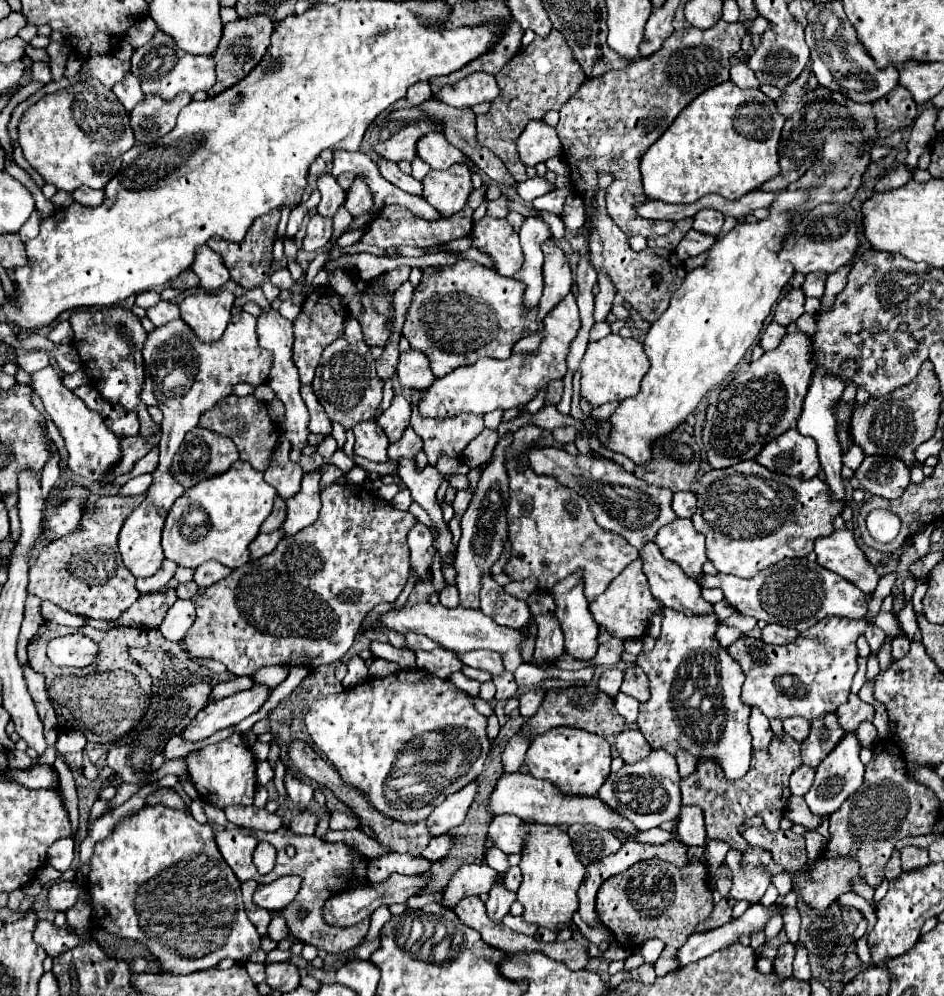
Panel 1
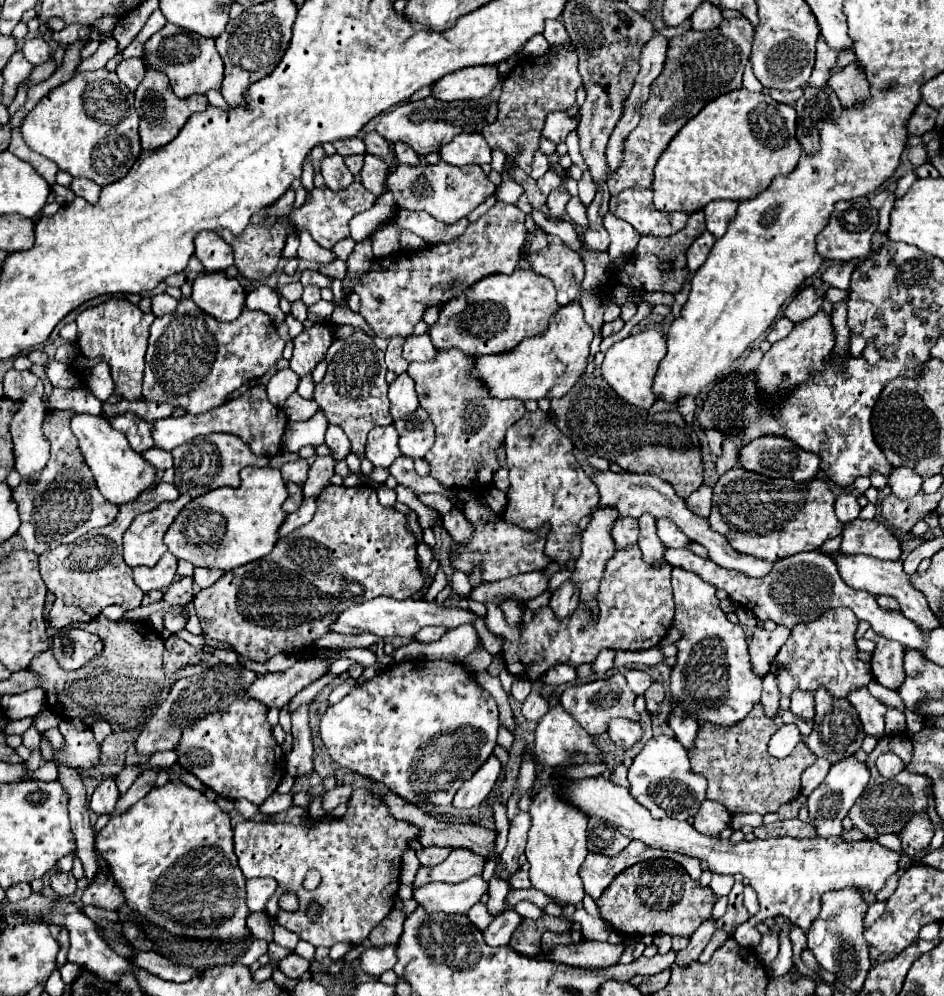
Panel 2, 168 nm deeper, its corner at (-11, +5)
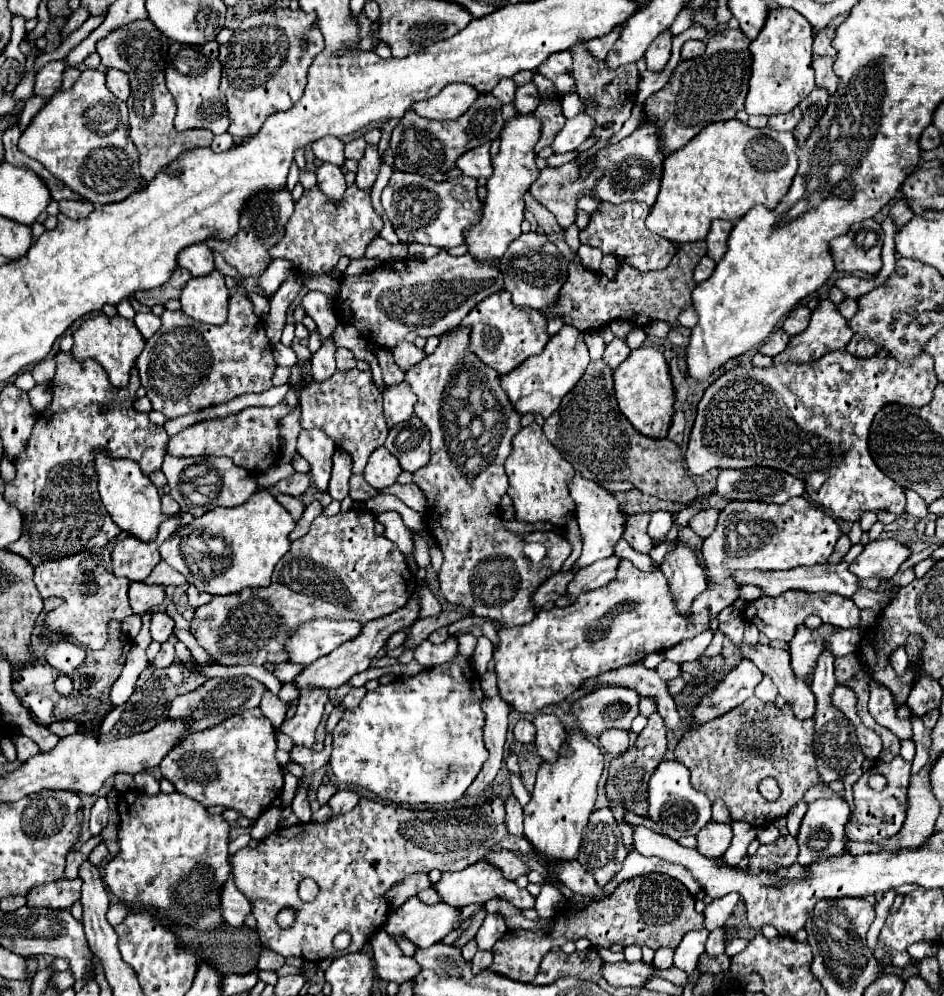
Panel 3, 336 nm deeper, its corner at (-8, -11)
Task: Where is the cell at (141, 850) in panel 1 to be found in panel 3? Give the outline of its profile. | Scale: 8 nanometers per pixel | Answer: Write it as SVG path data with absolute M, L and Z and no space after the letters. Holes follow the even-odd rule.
M135 792L129 800L121 798L119 806L119 852L109 862L103 864L103 878L107 888L125 904L141 904L159 910L155 914L161 924L169 928L195 928L201 932L217 932L225 926L221 916L221 892L225 882L231 876L229 862L229 822L223 816L207 814L207 810L189 796L179 792L173 794L157 794L147 796L143 792Z

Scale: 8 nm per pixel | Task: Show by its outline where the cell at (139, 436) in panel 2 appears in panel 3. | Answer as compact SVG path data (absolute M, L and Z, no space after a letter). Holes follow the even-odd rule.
M59 352L55 356L57 372L51 380L53 390L53 402L51 408L37 414L37 424L33 428L33 436L29 438L27 450L21 454L21 460L17 460L17 476L11 484L5 486L3 498L9 500L11 506L15 506L23 514L23 532L17 542L13 542L7 550L13 554L23 556L31 566L39 566L45 560L59 560L77 552L85 552L91 548L101 548L121 532L117 524L113 524L111 516L107 514L105 506L101 504L101 498L97 494L95 484L95 472L93 472L93 448L107 448L111 456L115 458L131 458L135 460L143 474L153 474L155 470L161 470L163 458L165 458L165 444L169 440L163 426L151 424L147 414L133 410L135 390L141 386L137 368L131 370L131 382L125 390L117 390L107 380L107 374L101 364L95 360L77 362L71 352ZM101 408L107 408L101 412ZM47 418L47 420L43 420Z

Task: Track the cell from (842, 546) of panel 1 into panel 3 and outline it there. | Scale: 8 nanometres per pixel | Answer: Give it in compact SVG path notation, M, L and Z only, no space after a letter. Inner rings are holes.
M893 538L873 540L849 564L849 570L861 578L893 578L909 554L911 552Z

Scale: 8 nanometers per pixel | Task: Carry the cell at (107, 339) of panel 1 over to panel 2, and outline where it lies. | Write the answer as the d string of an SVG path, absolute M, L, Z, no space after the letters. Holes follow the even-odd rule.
M110 298L100 306L90 306L76 316L78 324L78 350L86 358L102 356L112 370L116 384L114 394L126 400L138 400L142 396L142 376L144 376L144 354L148 344L148 328L154 322L154 314L142 312L138 306L126 299Z

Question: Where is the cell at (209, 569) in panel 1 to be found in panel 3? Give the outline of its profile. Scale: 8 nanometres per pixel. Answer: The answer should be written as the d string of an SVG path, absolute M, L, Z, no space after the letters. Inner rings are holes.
M189 586L189 590L187 590L187 596L189 596L189 606L191 606L193 610L195 610L195 608L199 608L199 606L203 606L203 604L207 604L207 602L213 598L211 594L197 590L195 586Z

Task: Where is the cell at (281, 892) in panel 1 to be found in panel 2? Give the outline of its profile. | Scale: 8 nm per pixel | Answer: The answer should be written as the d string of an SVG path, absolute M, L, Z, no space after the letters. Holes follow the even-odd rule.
M248 878L246 880L246 904L250 912L264 912L266 902L276 892L276 880L272 878Z

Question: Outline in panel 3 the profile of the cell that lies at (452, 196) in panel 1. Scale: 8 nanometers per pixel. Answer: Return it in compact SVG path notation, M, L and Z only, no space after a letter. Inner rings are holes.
M395 170L381 196L383 208L401 242L421 242L439 248L453 248L465 242L465 230L479 224L481 200L477 196L477 180L469 176L433 182L417 172Z

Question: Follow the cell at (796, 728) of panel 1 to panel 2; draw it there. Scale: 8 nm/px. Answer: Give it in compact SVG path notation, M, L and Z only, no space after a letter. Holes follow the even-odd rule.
M792 692L790 710L800 718L814 718L814 696L810 692Z

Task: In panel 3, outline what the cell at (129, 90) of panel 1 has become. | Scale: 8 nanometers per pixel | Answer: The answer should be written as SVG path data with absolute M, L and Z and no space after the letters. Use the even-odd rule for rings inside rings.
M117 68L107 70L107 88L109 88L109 90L111 90L119 100L125 102L125 100L129 98L129 92L131 92L127 72L117 70Z

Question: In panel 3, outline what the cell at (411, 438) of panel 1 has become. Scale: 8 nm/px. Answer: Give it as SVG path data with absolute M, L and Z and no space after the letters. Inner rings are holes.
M413 416L409 422L389 430L385 448L399 458L403 470L415 472L429 462L429 430Z

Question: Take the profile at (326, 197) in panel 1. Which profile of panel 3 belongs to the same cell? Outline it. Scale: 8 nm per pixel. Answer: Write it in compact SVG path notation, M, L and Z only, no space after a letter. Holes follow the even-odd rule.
M321 164L317 168L317 186L335 204L339 204L343 200L343 194L347 188L341 168L337 168L333 164Z

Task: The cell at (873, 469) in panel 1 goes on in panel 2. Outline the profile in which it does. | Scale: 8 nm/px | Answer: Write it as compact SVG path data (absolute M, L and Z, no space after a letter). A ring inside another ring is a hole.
M894 468L888 476L888 486L898 498L912 498L920 492L922 478L916 476L916 472L912 472L910 468Z

